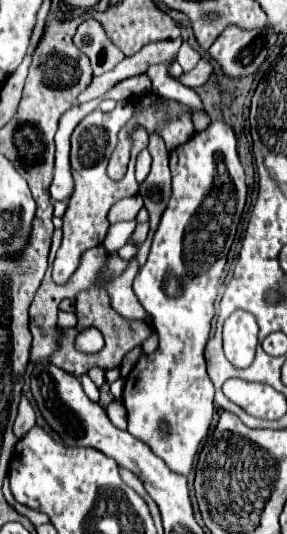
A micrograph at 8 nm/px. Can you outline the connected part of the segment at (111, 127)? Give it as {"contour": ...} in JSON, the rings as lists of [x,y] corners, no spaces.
{"contour":[[[121,100],[121,102],[117,102],[117,108],[109,114],[103,114],[101,110],[93,110],[73,130],[73,136],[71,136],[71,174],[73,174],[75,188],[73,188],[73,194],[69,198],[67,212],[63,216],[63,242],[61,242],[61,248],[57,250],[57,256],[53,262],[53,280],[57,284],[65,284],[71,278],[71,274],[77,270],[79,256],[83,250],[99,246],[103,242],[107,228],[109,228],[109,220],[107,220],[109,208],[115,202],[119,202],[121,198],[135,196],[139,192],[139,184],[137,184],[135,174],[133,174],[133,160],[147,144],[145,136],[137,138],[137,142],[133,142],[129,170],[127,170],[123,180],[115,182],[105,172],[107,160],[109,160],[109,156],[117,144],[117,134],[125,126],[125,122],[129,122],[131,116],[133,116],[131,102]]]}

